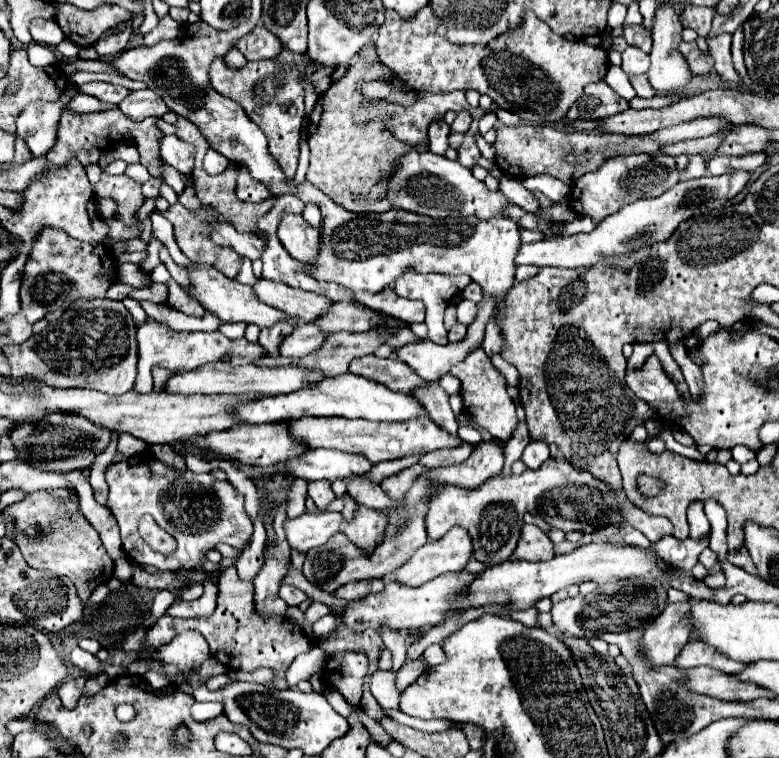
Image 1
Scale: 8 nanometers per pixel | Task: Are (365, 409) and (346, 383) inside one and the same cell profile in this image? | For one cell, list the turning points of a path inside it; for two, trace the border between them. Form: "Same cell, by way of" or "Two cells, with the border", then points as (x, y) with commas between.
Same cell, by way of (357, 396)

